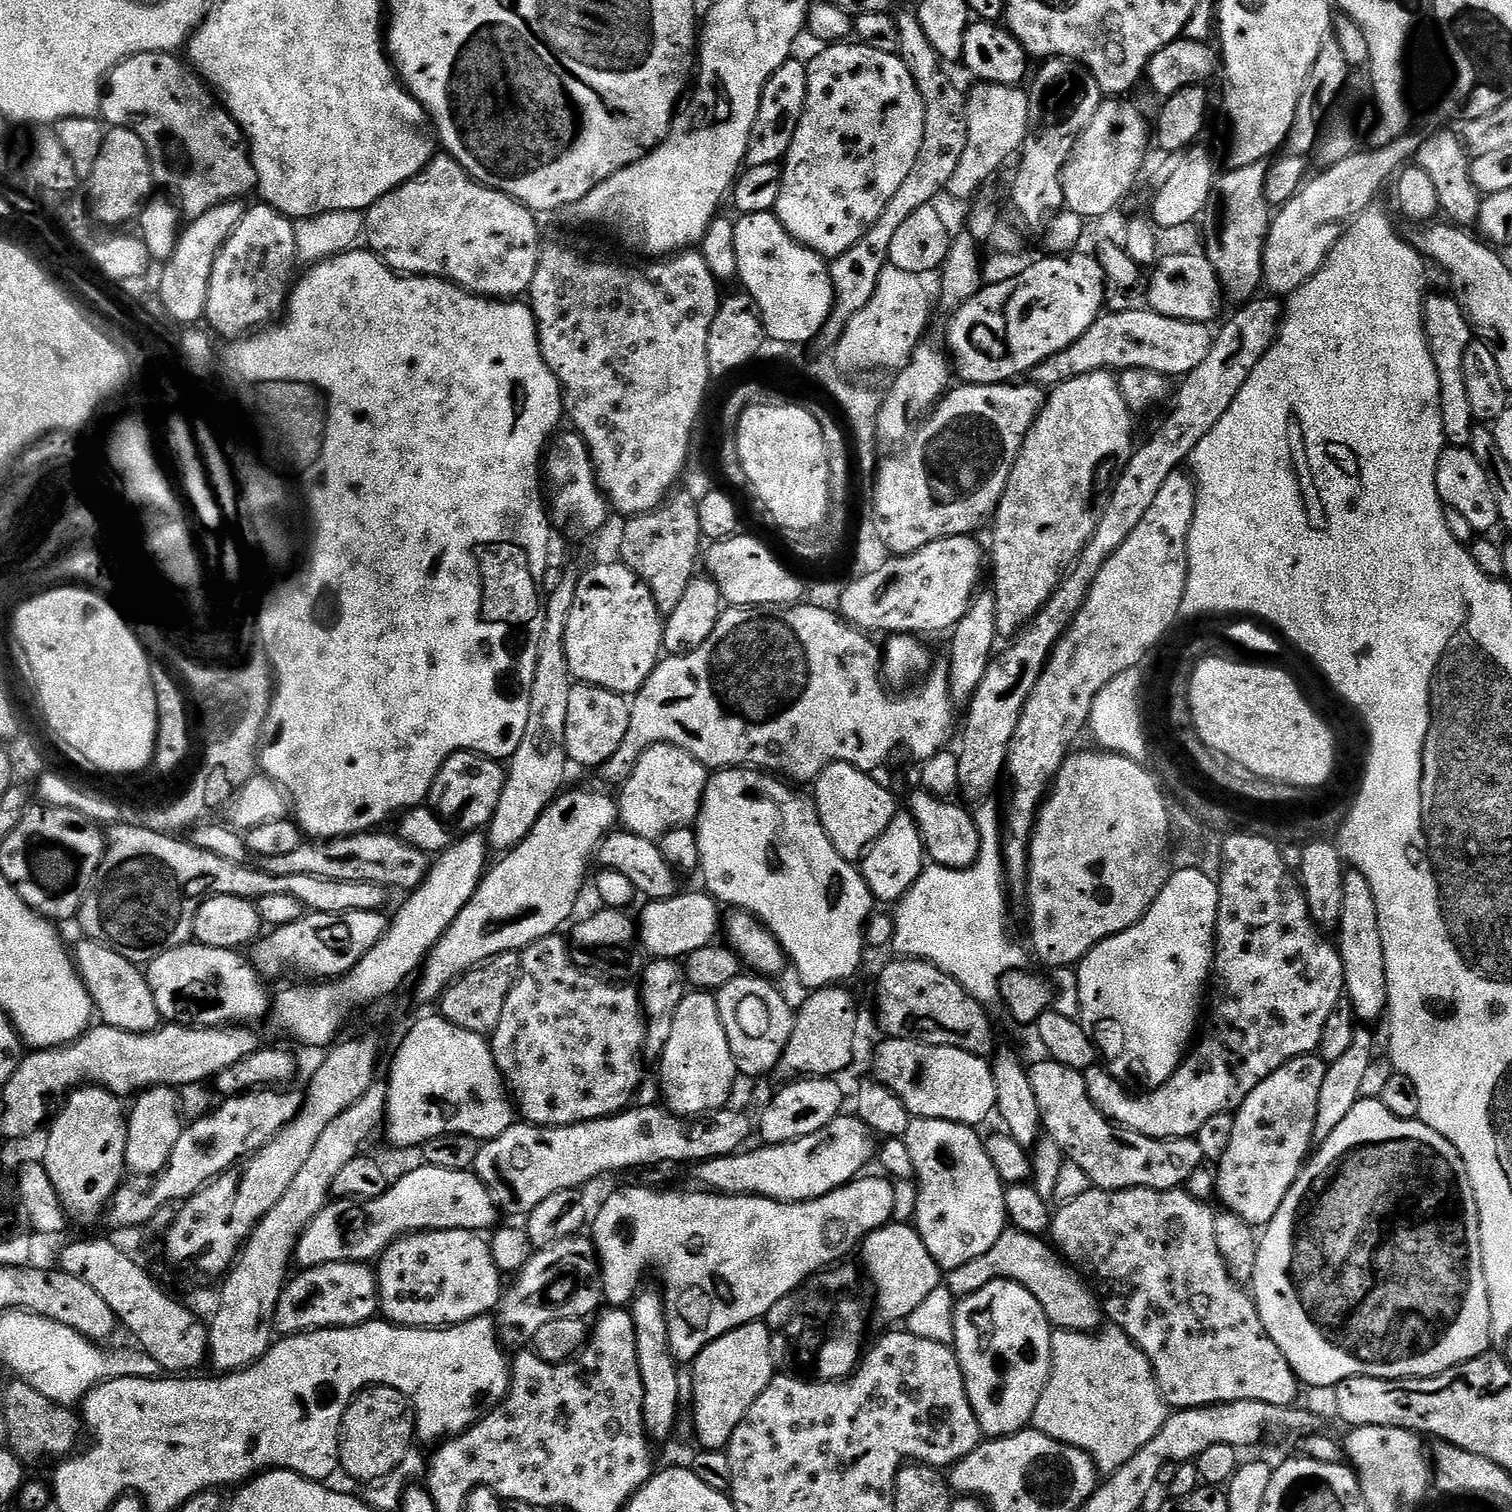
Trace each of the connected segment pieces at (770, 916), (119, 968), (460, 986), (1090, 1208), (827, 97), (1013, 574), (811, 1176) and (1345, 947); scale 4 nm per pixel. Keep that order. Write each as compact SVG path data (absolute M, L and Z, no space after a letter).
M722 768L713 771L708 778L708 785L705 788L704 796L701 799L700 812L694 821L694 831L698 838L698 854L700 855L699 875L704 876L703 887L709 896L721 905L729 904L729 909L743 910L755 916L768 933L780 944L785 957L790 961L790 968L796 971L796 976L808 987L808 990L817 988L830 988L843 985L860 968L860 955L864 952L864 923L872 912L874 897L864 881L861 869L851 860L844 860L834 850L830 838L820 821L820 815L816 812L816 805L811 799L799 796L791 792L789 785L783 779L775 775L761 772L755 768Z
M87 938L80 940L72 952L73 963L83 978L83 984L91 996L99 1019L106 1025L130 1033L155 1032L162 1019L145 973L136 964L120 954L115 954L108 947Z
M507 952L495 956L487 964L473 968L455 984L438 1001L439 1015L450 1021L456 1028L470 1030L474 1034L488 1038L498 1026L498 1018L502 1018L502 1006L506 1006L506 998L510 998L510 990L520 973L520 958L517 953Z
M1093 1187L1086 1194L1082 1194L1082 1198L1074 1198L1074 1202L1059 1205L1055 1209L1050 1229L1051 1243L1056 1252L1094 1289L1103 1304L1105 1317L1125 1332L1142 1350L1142 1354L1146 1354L1156 1376L1156 1384L1160 1388L1160 1397L1169 1409L1205 1408L1211 1404L1230 1402L1270 1402L1270 1406L1295 1405L1299 1401L1296 1399L1300 1396L1300 1388L1302 1389L1301 1381L1290 1362L1286 1362L1282 1350L1278 1350L1270 1334L1266 1334L1255 1299L1232 1280L1226 1270L1226 1262L1222 1262L1222 1254L1218 1254L1218 1238L1214 1238L1217 1213L1211 1212L1202 1201L1195 1200L1190 1193L1184 1191L1188 1190L1159 1192L1153 1188L1127 1188L1121 1192L1106 1192L1103 1188Z
M836 42L825 47L821 56L816 56L808 64L808 94L806 106L802 110L802 118L798 122L798 130L794 130L794 142L790 142L788 155L782 161L782 175L780 177L780 193L775 206L777 218L782 226L799 244L805 244L810 250L825 258L841 256L874 222L878 222L882 210L890 203L890 198L902 187L902 182L910 174L914 162L918 159L918 150L922 147L924 133L924 103L922 94L918 94L918 86L906 70L906 62L902 62L897 54L882 54L882 50L870 50L870 46L859 42Z
M1111 371L1095 372L1094 374L1084 374L1082 378L1074 378L1070 382L1062 382L1062 386L1051 389L1050 395L1045 399L1044 406L1040 410L1036 421L1032 423L1032 428L1024 438L1024 445L1020 451L1020 456L1014 462L1014 470L1006 482L1006 490L1002 494L1000 504L994 513L992 524L992 552L990 548L990 576L992 572L992 585L990 591L995 598L994 610L996 611L996 634L1000 638L1011 638L1017 636L1024 627L1042 610L1044 603L1054 594L1054 590L1060 584L1060 580L1065 572L1079 560L1086 542L1094 534L1098 526L1098 518L1102 514L1104 504L1112 497L1112 487L1116 484L1116 479L1124 471L1128 464L1128 459L1132 457L1134 443L1132 444L1132 420L1134 413L1126 406L1122 398L1119 379Z
M855 1114L836 1116L830 1126L822 1126L818 1134L806 1134L806 1138L798 1138L792 1144L759 1147L753 1152L744 1150L695 1165L692 1180L696 1184L693 1185L722 1196L765 1196L781 1200L783 1204L801 1204L804 1200L817 1200L851 1184L871 1160L873 1163L878 1152L874 1133Z
M1355 870L1344 873L1344 893L1342 894L1342 918L1338 929L1338 947L1342 966L1344 967L1344 991L1346 999L1352 1003L1357 1021L1376 1020L1385 1015L1388 1006L1388 987L1386 986L1386 958L1382 950L1382 934L1380 933L1380 919L1378 906L1374 902L1374 890L1370 890L1370 882L1362 878L1362 874Z

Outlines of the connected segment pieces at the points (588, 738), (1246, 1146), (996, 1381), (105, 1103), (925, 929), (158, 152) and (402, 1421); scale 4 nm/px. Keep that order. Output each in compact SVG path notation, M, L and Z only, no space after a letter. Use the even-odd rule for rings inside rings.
M573 683L566 713L566 754L573 765L581 764L584 768L599 769L600 765L606 763L614 755L614 750L622 746L628 727L630 727L630 704L619 692L611 692L593 684Z
M1319 1055L1294 1058L1286 1062L1286 1066L1274 1070L1274 1074L1263 1080L1236 1109L1230 1146L1226 1146L1226 1154L1222 1154L1215 1165L1216 1192L1224 1203L1223 1207L1247 1224L1267 1226L1274 1214L1278 1214L1278 1206L1286 1202L1286 1194L1290 1194L1294 1182L1300 1177L1300 1171L1314 1148L1312 1135L1314 1122L1318 1118L1318 1090L1322 1090L1322 1078L1326 1078L1327 1069L1328 1065Z
M992 1280L957 1303L954 1351L985 1437L1013 1436L1031 1425L1038 1398L1050 1378L1053 1331L1037 1298L1013 1281Z
M81 1086L63 1101L62 1107L55 1113L47 1129L48 1141L44 1144L42 1163L65 1213L71 1219L73 1216L80 1224L92 1224L99 1216L101 1219L105 1215L108 1203L112 1200L112 1195L125 1179L124 1155L126 1154L128 1122L125 1105L123 1108L120 1104L123 1104L121 1097L106 1091L105 1088Z
M980 802L975 805L974 815L980 835L980 849L974 866L966 870L925 867L912 888L895 905L896 929L892 932L892 944L896 947L897 957L925 960L957 980L979 1004L992 1006L992 1003L997 1003L1000 994L1000 978L1025 967L1024 952L1018 945L1012 944L1012 936L1008 933L1001 809L997 805L995 808L992 802Z
M139 52L137 56L129 56L112 69L110 92L112 88L113 98L124 111L123 123L145 143L154 173L161 177L171 172L176 176L184 176L195 168L204 168L204 184L180 184L176 188L175 199L179 201L179 211L191 218L206 214L206 210L214 210L214 206L219 204L247 197L247 192L256 188L256 171L240 123L229 114L200 73L178 57L171 52Z
M373 1386L359 1392L340 1423L340 1468L352 1480L368 1484L371 1480L383 1482L389 1476L399 1473L400 1463L408 1456L416 1440L416 1413L412 1404L402 1393L393 1388Z

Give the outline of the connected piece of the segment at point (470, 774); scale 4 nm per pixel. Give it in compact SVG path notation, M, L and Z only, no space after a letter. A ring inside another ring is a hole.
M456 752L445 762L442 770L438 770L427 803L449 829L460 834L478 832L487 829L488 823L494 818L505 779L503 763L475 752Z

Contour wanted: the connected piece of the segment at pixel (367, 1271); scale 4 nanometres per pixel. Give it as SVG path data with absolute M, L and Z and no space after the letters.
M334 1262L306 1268L284 1285L272 1319L281 1337L313 1332L319 1328L353 1328L377 1319L380 1312L380 1287L376 1273L364 1262Z

